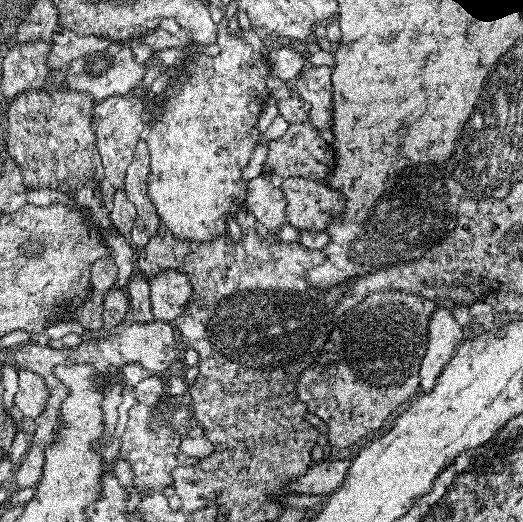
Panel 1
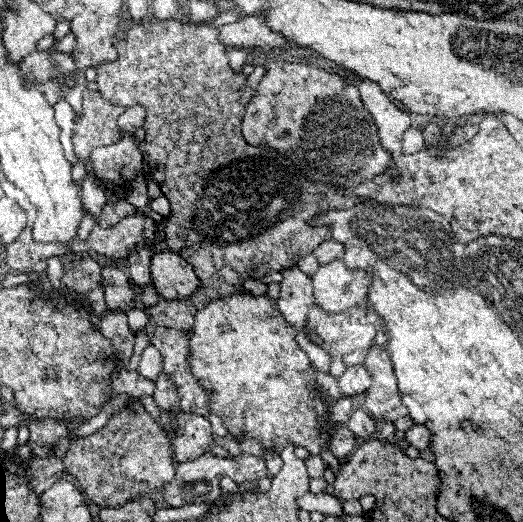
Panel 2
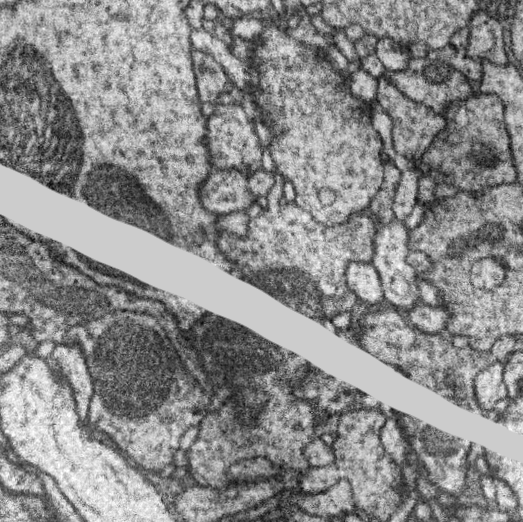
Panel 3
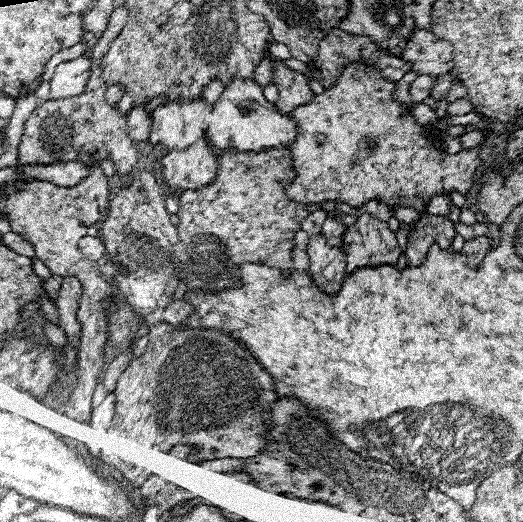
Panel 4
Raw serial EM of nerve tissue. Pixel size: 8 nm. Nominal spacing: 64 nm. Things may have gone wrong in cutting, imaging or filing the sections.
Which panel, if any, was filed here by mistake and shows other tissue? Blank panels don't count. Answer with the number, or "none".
none

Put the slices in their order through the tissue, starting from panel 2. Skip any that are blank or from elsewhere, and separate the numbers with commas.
2, 1, 3, 4

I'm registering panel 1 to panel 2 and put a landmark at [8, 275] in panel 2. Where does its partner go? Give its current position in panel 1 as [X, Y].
[17, 343]

